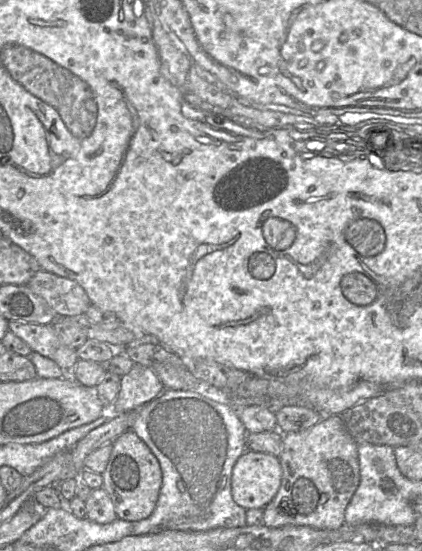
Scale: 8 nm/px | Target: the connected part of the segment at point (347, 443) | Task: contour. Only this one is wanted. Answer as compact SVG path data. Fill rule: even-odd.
M340 415L324 416L307 430L283 434L279 460L282 468L281 484L274 498L263 508L263 524L271 528L292 525L335 530L342 527L345 524L345 510L360 483L360 468L358 443Z

